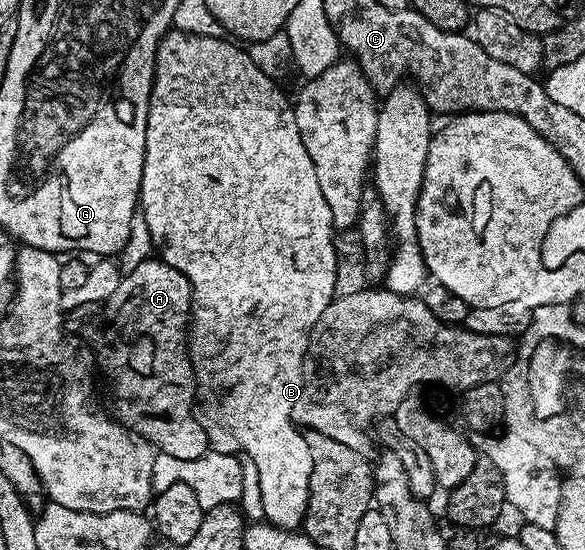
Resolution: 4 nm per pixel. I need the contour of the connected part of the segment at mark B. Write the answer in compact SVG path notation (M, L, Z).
M170 30L166 32L165 37L161 39L161 44L157 48L157 65L153 71L153 89L149 99L149 109L147 110L147 134L145 135L145 161L143 162L143 178L141 179L141 194L139 197L139 207L143 210L143 215L147 220L147 227L151 232L151 242L156 255L167 262L167 266L175 266L179 274L187 278L187 282L193 287L193 299L196 307L201 308L207 315L213 319L213 328L217 331L217 336L221 339L221 356L225 359L225 388L229 391L229 400L233 403L233 408L237 411L240 427L245 433L244 455L247 455L255 462L256 469L259 470L260 493L263 498L263 510L265 511L265 520L275 525L277 528L286 528L288 530L297 530L302 527L309 501L309 483L311 482L311 470L313 469L313 458L315 455L315 444L309 441L309 436L305 433L305 427L317 416L317 391L319 393L323 388L323 376L317 373L317 360L313 357L313 331L321 324L321 319L330 315L331 309L335 304L335 246L333 238L335 229L331 210L327 206L327 198L323 198L323 190L319 190L319 178L315 178L315 166L311 162L311 154L307 154L307 146L303 146L299 126L295 122L293 113L293 104L277 89L278 81L272 76L263 74L255 62L251 62L248 51L244 47L238 46L232 39L222 38L221 36L197 36L190 32L180 32Z

